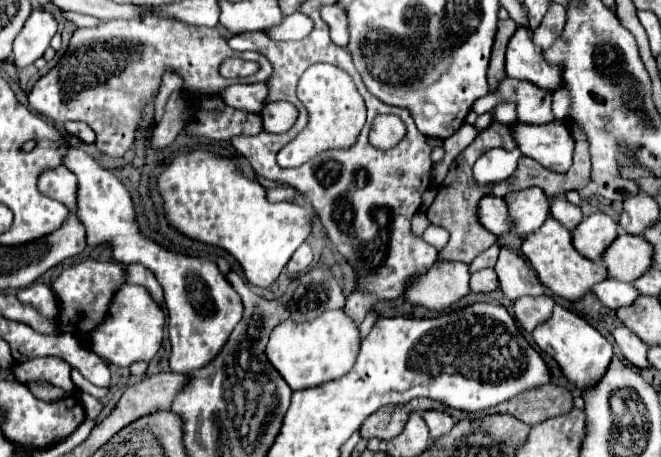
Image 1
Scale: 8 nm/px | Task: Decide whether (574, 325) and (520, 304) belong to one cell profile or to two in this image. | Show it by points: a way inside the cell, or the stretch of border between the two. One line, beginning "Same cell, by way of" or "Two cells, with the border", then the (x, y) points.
Two cells, with the border (529, 335), (532, 332), (534, 332), (534, 330), (541, 323), (547, 322), (547, 319), (551, 318), (552, 310), (554, 310), (554, 306), (556, 304)

